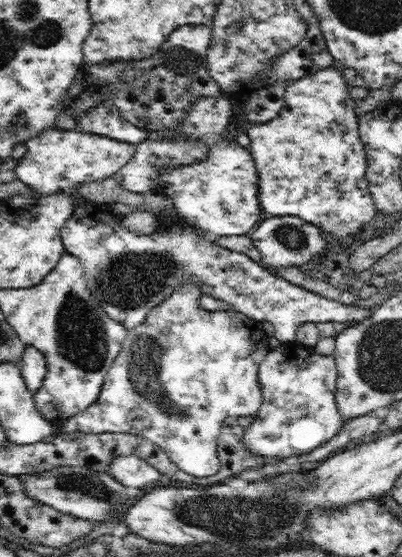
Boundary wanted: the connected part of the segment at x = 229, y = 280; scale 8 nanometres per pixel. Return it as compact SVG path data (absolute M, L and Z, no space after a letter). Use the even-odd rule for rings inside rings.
M84 203L79 206L75 206L72 215L66 221L64 227L61 230L61 240L64 244L64 249L66 252L71 253L72 255L78 257L80 263L82 264L84 270L84 277L92 294L92 297L100 304L100 307L114 320L118 323L121 323L127 330L134 329L136 326L139 326L141 323L144 323L144 319L146 319L146 315L152 307L156 307L156 305L160 305L168 295L172 295L172 291L180 285L180 283L184 283L184 281L193 281L193 283L197 283L199 288L201 289L202 294L211 295L216 299L221 299L224 303L231 305L233 310L240 311L244 313L244 315L252 318L255 321L269 321L274 326L273 334L278 340L282 343L291 342L295 340L296 329L302 325L302 323L324 323L326 321L338 321L338 323L348 323L348 325L357 324L361 322L363 319L370 317L371 311L373 308L356 308L350 305L342 304L339 301L334 301L332 299L326 299L326 297L322 297L319 293L314 293L313 291L308 291L304 287L300 287L299 285L294 285L290 283L287 278L283 278L278 276L277 274L272 274L268 268L262 266L258 262L252 261L252 258L249 258L246 254L240 253L234 250L223 248L221 245L218 245L211 241L209 236L200 236L198 234L197 229L194 229L192 226L188 224L183 224L182 229L179 225L174 225L172 229L168 232L156 232L154 234L142 234L142 233L134 233L132 231L127 231L125 227L122 226L122 220L119 219L121 215L121 209L111 208L107 204L98 204L98 203Z

